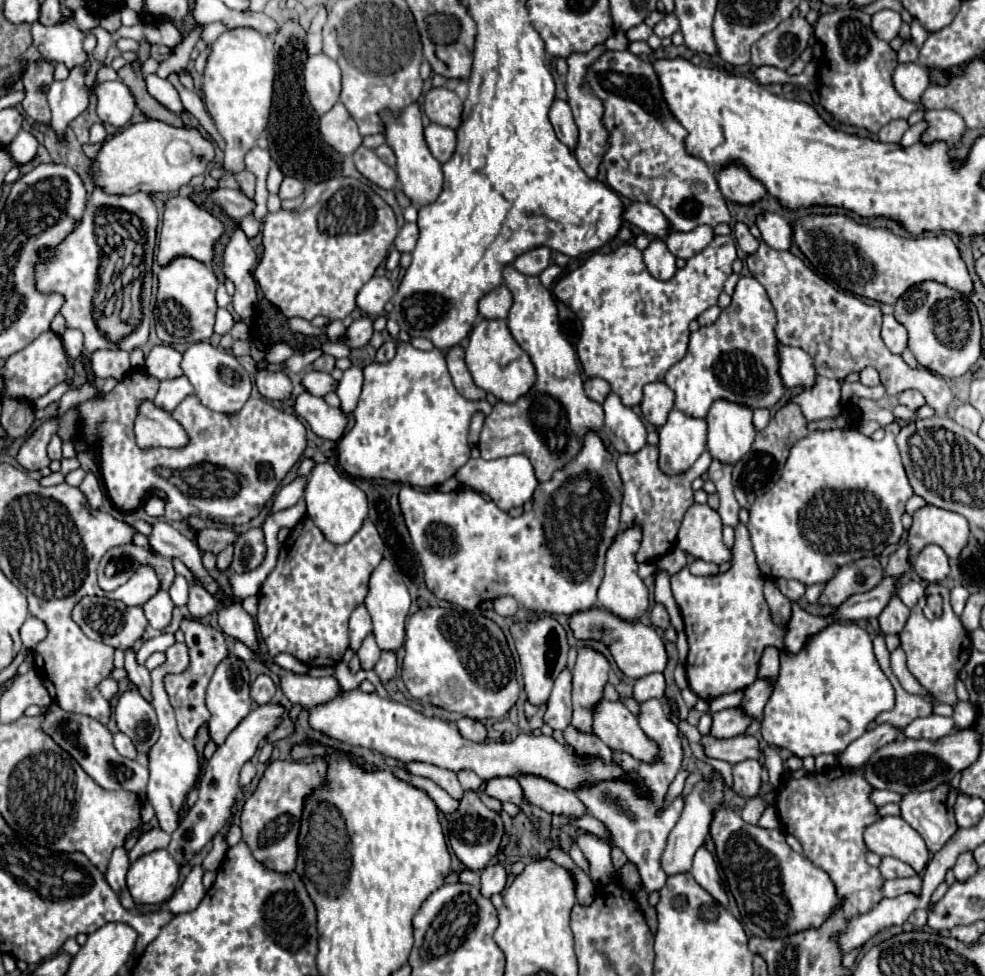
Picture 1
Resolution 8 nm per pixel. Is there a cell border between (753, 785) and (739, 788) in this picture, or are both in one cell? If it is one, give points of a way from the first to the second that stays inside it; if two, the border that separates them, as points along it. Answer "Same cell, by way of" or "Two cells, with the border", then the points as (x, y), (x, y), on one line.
Same cell, by way of (747, 792)

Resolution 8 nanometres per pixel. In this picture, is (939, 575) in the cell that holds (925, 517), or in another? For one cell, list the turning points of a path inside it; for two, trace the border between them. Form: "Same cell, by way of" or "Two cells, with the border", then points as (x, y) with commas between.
Two cells, with the border (913, 557), (916, 557), (920, 550), (923, 550), (926, 546), (935, 544), (940, 546), (950, 559)

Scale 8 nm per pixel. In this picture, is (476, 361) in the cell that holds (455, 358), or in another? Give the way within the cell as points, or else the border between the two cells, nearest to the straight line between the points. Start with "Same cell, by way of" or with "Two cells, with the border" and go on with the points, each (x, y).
Two cells, with the border (464, 346), (465, 363), (474, 379), (474, 384), (487, 393)

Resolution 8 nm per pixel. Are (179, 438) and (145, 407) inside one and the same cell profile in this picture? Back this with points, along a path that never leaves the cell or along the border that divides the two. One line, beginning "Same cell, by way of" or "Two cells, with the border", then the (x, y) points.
Same cell, by way of (174, 431)

